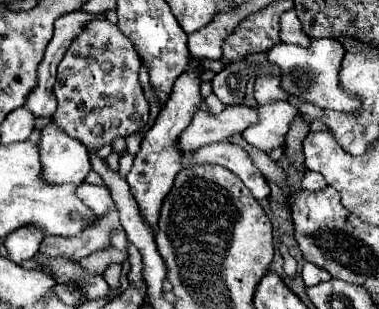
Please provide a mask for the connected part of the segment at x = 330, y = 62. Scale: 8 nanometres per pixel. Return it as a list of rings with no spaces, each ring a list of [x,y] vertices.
[[[313,38],[309,48],[301,48],[301,46],[287,46],[287,44],[275,44],[269,52],[267,52],[267,60],[277,64],[281,70],[281,88],[297,98],[303,98],[305,102],[319,106],[319,108],[329,108],[329,110],[337,110],[337,112],[345,112],[345,114],[357,114],[361,110],[361,100],[351,94],[347,96],[347,92],[341,88],[339,82],[339,70],[341,70],[341,60],[343,60],[343,46],[335,40],[335,38]]]

